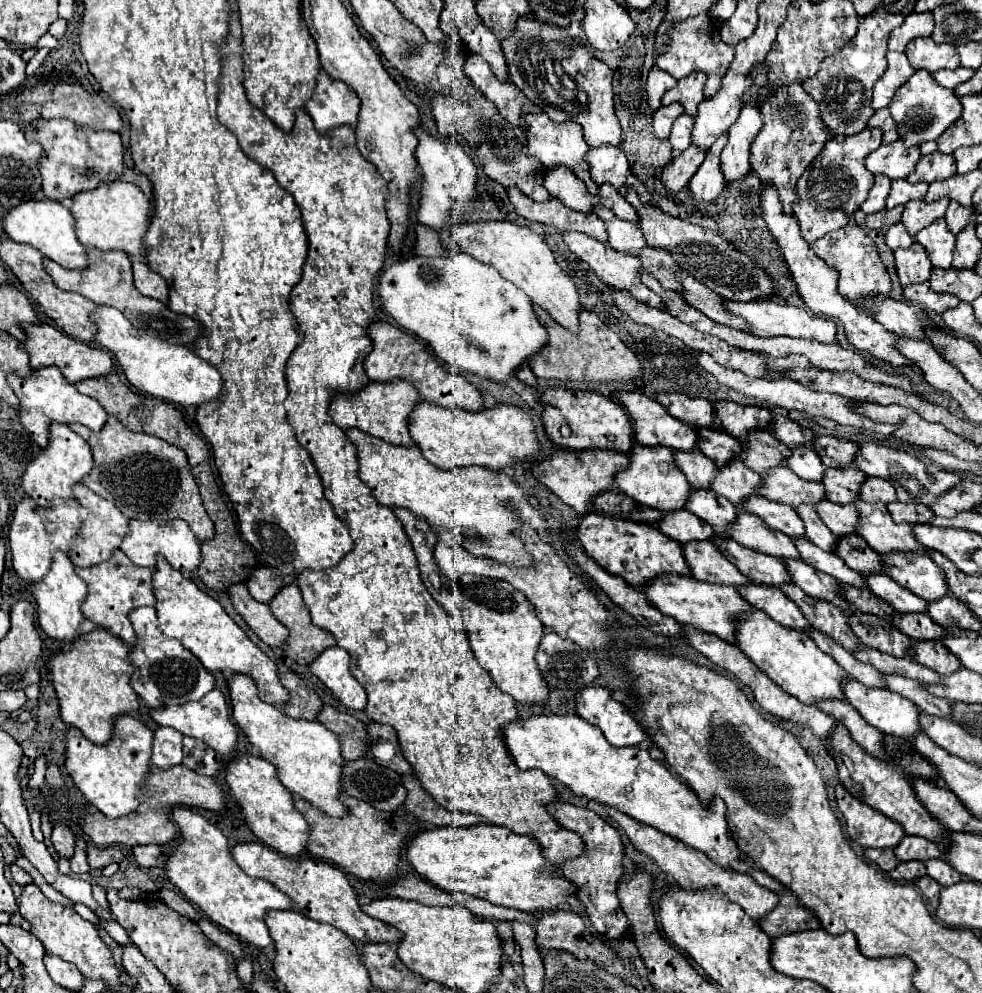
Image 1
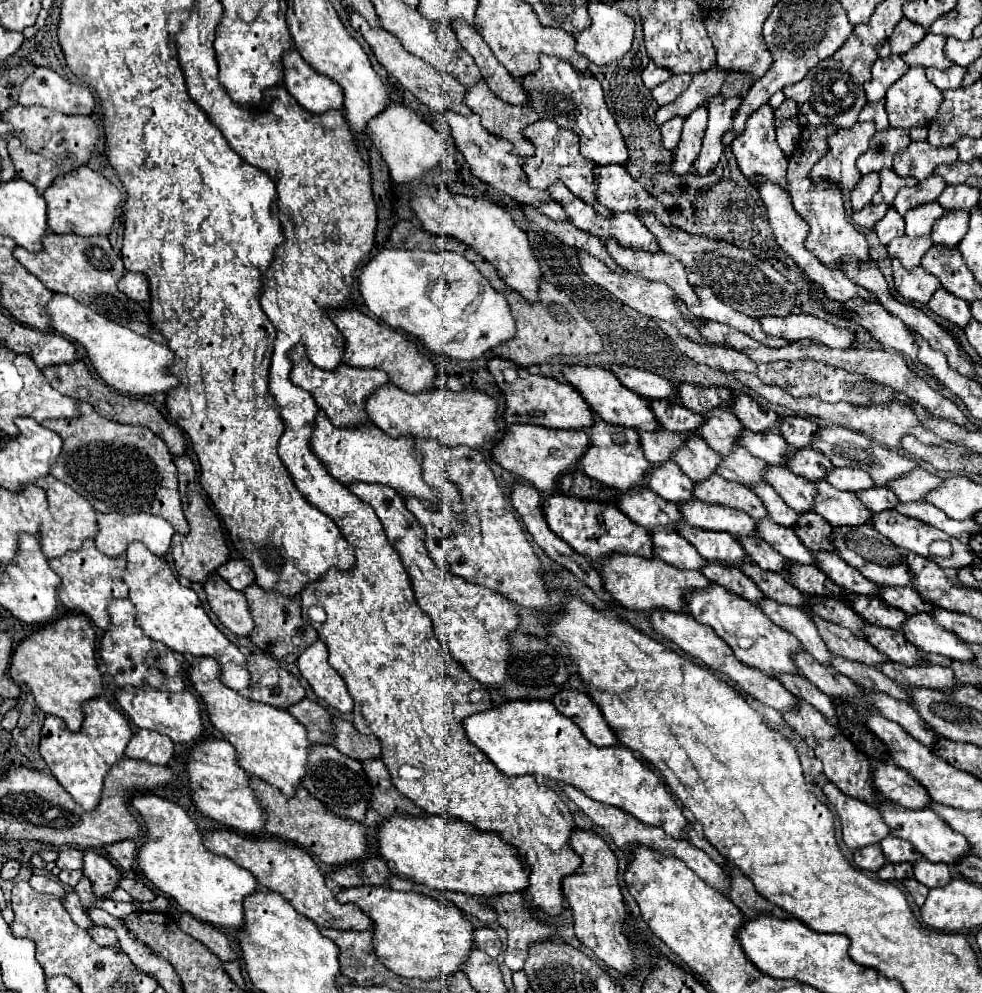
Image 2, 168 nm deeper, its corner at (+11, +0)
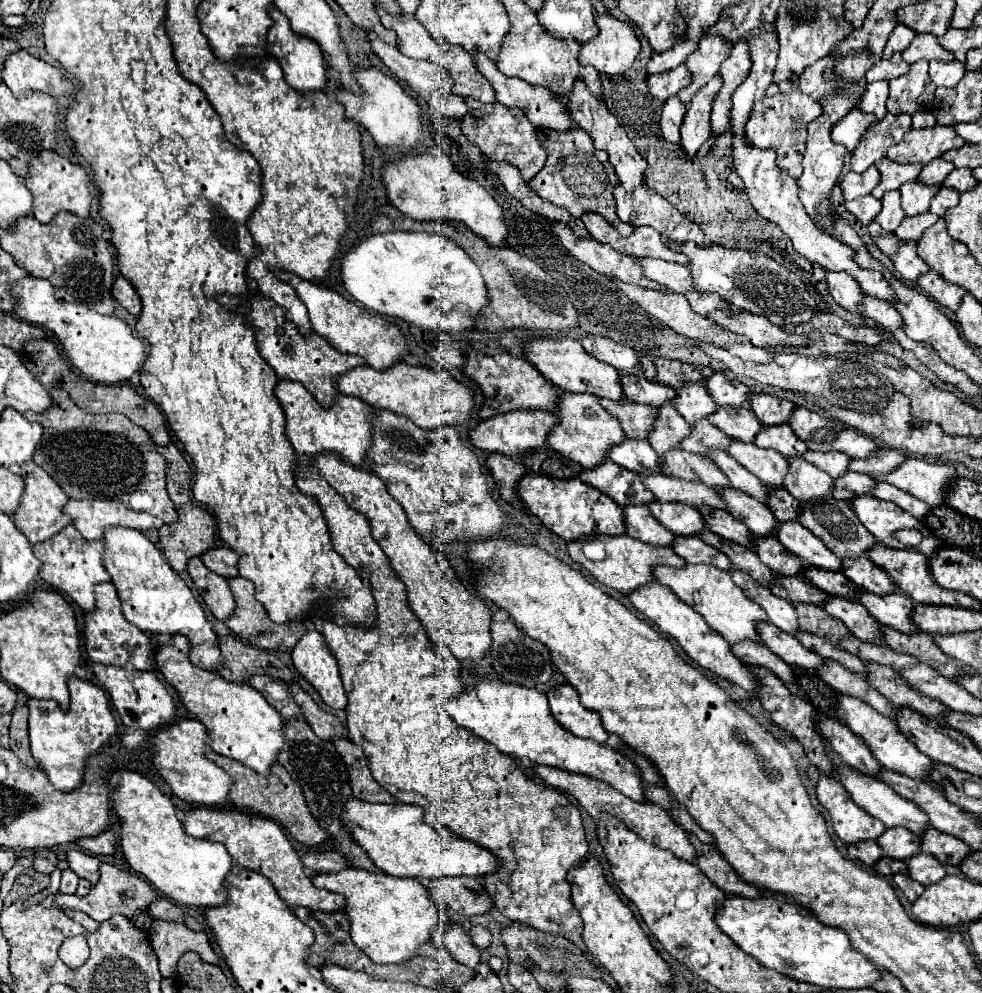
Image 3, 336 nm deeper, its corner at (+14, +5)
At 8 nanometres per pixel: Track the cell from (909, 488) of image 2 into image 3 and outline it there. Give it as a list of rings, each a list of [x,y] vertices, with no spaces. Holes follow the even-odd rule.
[[[877,448],[879,452],[873,454],[869,460],[853,460],[849,462],[849,470],[859,472],[859,474],[869,474],[869,476],[881,476],[881,474],[889,474],[891,470],[895,470],[903,460],[905,454],[897,452],[897,450],[887,450],[887,448]]]

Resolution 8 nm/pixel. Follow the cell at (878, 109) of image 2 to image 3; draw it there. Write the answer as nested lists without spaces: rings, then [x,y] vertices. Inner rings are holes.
[[[881,80],[881,82],[867,84],[867,90],[859,102],[859,108],[863,112],[873,112],[877,118],[883,118],[887,114],[887,108],[885,108],[887,96],[889,96],[889,82]]]

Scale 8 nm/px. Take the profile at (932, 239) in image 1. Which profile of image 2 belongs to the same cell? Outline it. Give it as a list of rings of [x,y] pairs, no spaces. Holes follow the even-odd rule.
[[[932,201],[932,203],[924,203],[912,211],[908,211],[904,215],[906,221],[906,235],[908,237],[930,237],[932,233],[932,225],[944,217],[944,209]]]

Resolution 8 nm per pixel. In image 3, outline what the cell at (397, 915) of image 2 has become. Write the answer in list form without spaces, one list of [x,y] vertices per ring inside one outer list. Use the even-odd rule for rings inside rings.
[[[345,868],[341,872],[319,872],[311,876],[317,888],[345,896],[345,914],[349,916],[351,940],[377,964],[405,962],[417,954],[417,948],[431,940],[431,930],[443,914],[431,902],[427,890],[415,878],[393,878],[381,872]]]

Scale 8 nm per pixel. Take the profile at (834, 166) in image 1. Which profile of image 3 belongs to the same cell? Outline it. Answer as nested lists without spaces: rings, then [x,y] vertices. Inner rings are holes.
[[[855,106],[849,114],[845,114],[845,118],[837,120],[837,124],[833,126],[831,138],[833,138],[835,142],[845,142],[845,144],[847,144],[847,150],[853,150],[853,148],[859,144],[859,140],[861,140],[861,136],[865,134],[865,130],[867,130],[873,122],[877,122],[877,118],[875,118],[873,114],[865,114],[865,112],[861,112],[861,110]]]

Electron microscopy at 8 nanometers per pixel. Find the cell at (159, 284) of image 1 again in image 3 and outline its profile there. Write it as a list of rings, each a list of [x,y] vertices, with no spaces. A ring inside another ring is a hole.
[[[119,276],[113,284],[113,290],[111,290],[115,302],[119,302],[119,306],[123,306],[131,316],[139,316],[141,314],[141,300],[135,292],[135,288],[131,286],[131,282],[123,276]]]

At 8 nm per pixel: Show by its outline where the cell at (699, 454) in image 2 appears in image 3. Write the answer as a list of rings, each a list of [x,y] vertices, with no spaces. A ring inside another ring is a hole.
[[[663,404],[661,408],[657,408],[657,412],[659,416],[653,428],[649,430],[651,434],[647,440],[657,454],[663,454],[671,448],[677,448],[679,440],[689,434],[691,426],[685,424],[685,420],[681,418],[681,414],[675,410],[673,404]]]

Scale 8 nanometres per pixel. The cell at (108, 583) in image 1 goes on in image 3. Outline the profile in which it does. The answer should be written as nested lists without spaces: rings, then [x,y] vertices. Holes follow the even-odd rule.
[[[71,524],[65,526],[53,540],[47,540],[45,544],[35,544],[33,552],[37,560],[41,560],[41,578],[47,582],[53,590],[67,594],[73,602],[77,602],[83,610],[93,610],[95,608],[95,594],[93,586],[101,582],[109,582],[109,574],[103,568],[101,556],[103,556],[103,542],[89,542],[85,540]]]

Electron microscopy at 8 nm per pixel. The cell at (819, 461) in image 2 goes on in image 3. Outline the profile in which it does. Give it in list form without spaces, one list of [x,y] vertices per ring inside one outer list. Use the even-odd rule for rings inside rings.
[[[781,424],[781,426],[763,426],[761,432],[757,434],[755,444],[759,448],[773,448],[777,452],[781,452],[785,458],[787,456],[801,456],[807,446],[803,440],[799,440],[793,430],[789,428],[789,424]]]

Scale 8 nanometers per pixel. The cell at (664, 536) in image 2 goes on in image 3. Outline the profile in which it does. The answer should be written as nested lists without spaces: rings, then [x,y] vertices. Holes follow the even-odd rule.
[[[645,504],[623,506],[623,516],[627,526],[625,532],[631,538],[637,538],[641,542],[655,544],[655,546],[671,546],[675,536],[653,518],[653,514],[649,512],[649,508],[645,508]]]

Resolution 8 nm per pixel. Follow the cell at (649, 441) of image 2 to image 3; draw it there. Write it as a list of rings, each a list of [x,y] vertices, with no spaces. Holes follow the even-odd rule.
[[[601,400],[601,406],[621,422],[623,432],[629,438],[647,438],[655,422],[653,418],[657,416],[655,408],[629,400],[621,400],[621,404],[617,404],[615,400]]]

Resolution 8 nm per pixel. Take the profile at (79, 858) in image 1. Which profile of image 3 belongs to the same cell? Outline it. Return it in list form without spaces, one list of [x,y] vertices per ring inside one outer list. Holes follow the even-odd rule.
[[[65,870],[63,872],[63,878],[61,878],[61,892],[63,894],[75,894],[77,884],[79,884],[77,874],[73,870]]]

